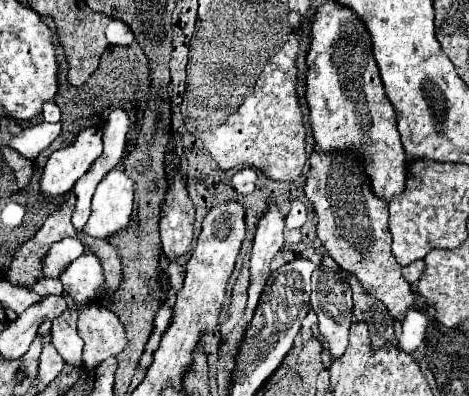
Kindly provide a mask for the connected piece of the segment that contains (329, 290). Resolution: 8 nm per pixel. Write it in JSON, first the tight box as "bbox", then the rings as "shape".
{"bbox":[311,253,353,359],"shape":[[[325,253],[321,265],[313,271],[311,277],[311,309],[319,317],[319,331],[329,343],[331,349],[331,359],[341,357],[347,349],[347,335],[351,327],[351,317],[353,317],[353,299],[351,299],[351,289],[345,271]]]}

